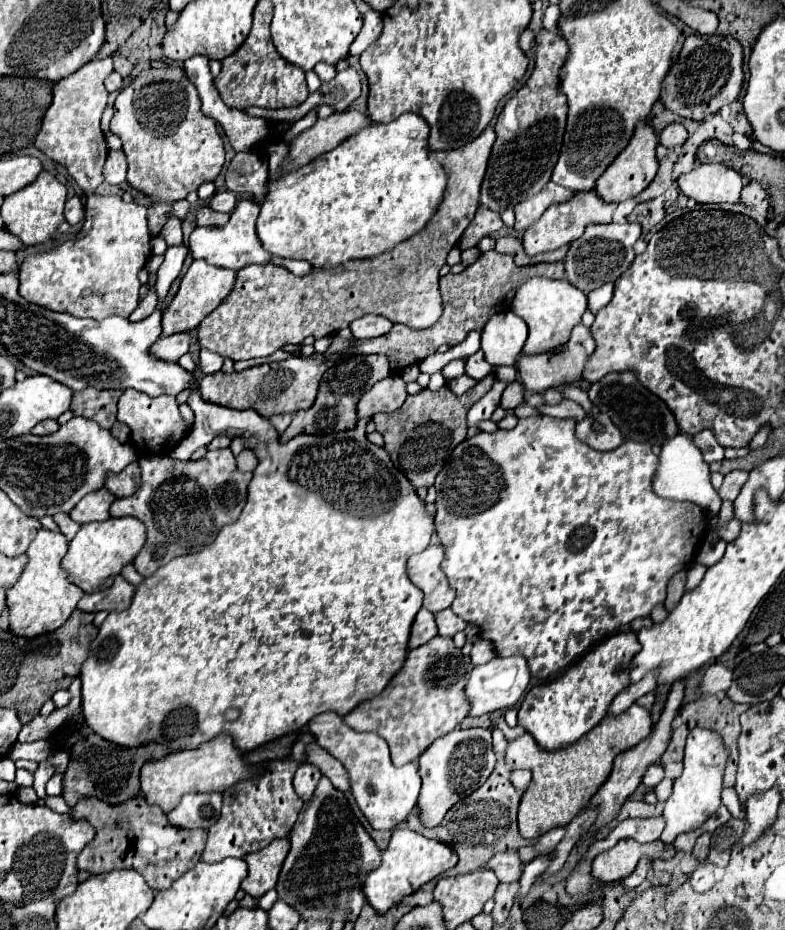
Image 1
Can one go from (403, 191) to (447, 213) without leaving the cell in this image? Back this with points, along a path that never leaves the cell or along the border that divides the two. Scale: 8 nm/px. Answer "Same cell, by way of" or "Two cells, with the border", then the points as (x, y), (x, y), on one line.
Two cells, with the border (409, 238), (427, 226), (427, 223), (437, 212), (439, 205), (441, 205), (448, 183), (448, 175), (444, 168)

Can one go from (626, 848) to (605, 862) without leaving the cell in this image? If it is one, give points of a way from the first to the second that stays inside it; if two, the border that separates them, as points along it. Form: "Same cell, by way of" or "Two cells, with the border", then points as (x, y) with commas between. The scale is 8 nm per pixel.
Same cell, by way of (617, 857)

